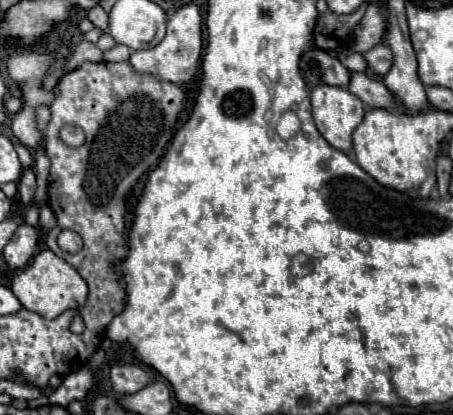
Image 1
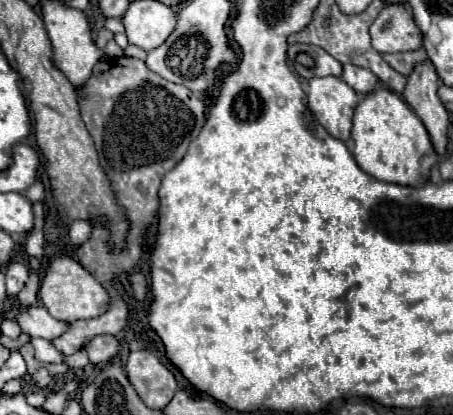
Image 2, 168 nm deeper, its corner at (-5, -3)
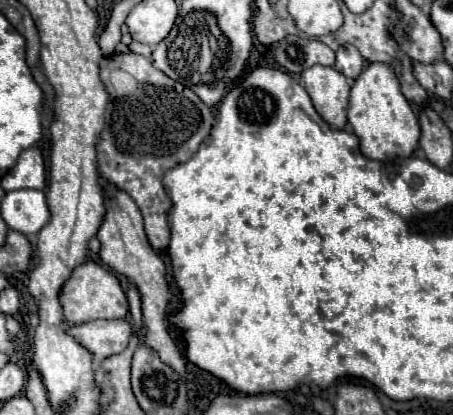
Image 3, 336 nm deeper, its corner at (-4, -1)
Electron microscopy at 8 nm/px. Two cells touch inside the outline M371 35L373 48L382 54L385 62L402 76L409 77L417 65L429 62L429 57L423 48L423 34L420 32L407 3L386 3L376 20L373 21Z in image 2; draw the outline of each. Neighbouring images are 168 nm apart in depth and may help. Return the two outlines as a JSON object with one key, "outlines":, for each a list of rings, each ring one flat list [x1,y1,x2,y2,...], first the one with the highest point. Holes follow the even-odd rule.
{"outlines":[[[386,3,371,27,372,45,380,54,403,53,424,47,424,37,407,3]],[[424,48,412,52,386,53,382,54,382,58,384,58,385,62,387,62,391,68,394,68,399,74,406,77,409,77,410,74,413,73,413,69,415,69,417,65,429,62,429,57]]]}

